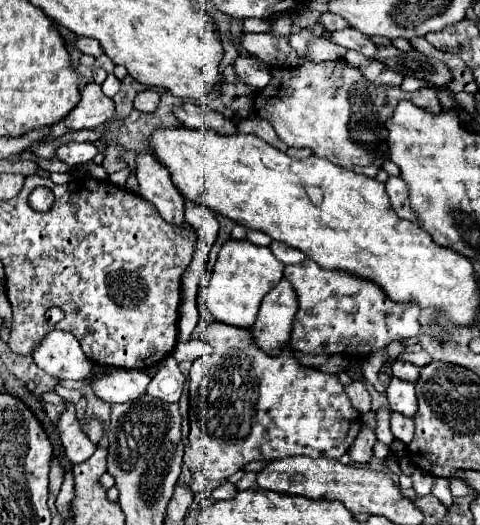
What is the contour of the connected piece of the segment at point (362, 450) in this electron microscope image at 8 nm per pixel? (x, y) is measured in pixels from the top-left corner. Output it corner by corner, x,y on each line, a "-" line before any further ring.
362,422
360,434
356,436
356,440
354,440
354,444
350,446
348,454
350,454
350,458
356,460
356,462
366,462
366,460
370,460
370,456
372,456
372,446
374,446
374,444
376,444
376,434
374,434
374,430
372,430
366,422

